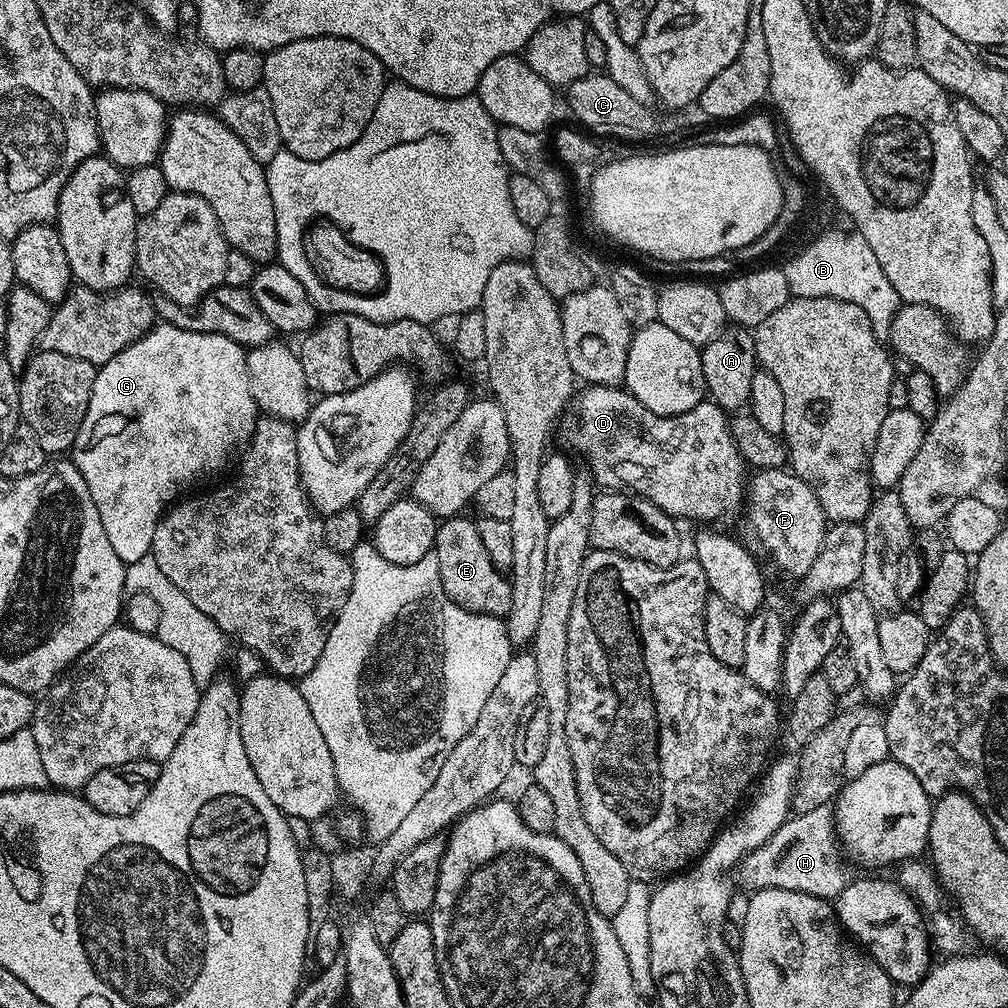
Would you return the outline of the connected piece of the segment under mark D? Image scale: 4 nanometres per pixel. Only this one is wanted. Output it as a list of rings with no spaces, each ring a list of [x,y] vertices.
[[[589,384],[583,389],[585,392],[575,397],[571,401],[570,407],[564,412],[562,417],[562,428],[564,426],[564,440],[576,452],[584,455],[584,460],[588,463],[587,471],[590,473],[593,481],[601,489],[616,490],[624,489],[636,493],[638,496],[645,496],[650,502],[654,502],[654,506],[658,506],[665,514],[673,518],[681,518],[680,516],[689,516],[692,520],[716,520],[719,516],[736,516],[741,515],[742,509],[746,504],[746,463],[742,454],[739,453],[739,446],[732,437],[729,428],[730,416],[723,408],[719,408],[712,403],[711,399],[705,398],[700,404],[694,406],[693,409],[686,410],[677,416],[659,416],[652,413],[631,395],[627,390],[620,386],[611,384]]]

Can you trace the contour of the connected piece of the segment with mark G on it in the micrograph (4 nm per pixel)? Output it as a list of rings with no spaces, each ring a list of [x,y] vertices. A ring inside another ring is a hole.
[[[160,322],[138,342],[126,346],[126,350],[122,350],[122,354],[114,354],[114,358],[110,358],[110,362],[97,367],[94,390],[90,394],[90,406],[86,410],[86,418],[78,430],[78,438],[72,443],[70,459],[82,474],[82,478],[86,478],[90,498],[94,498],[94,506],[98,506],[98,518],[102,518],[102,527],[106,529],[106,538],[110,538],[110,546],[114,546],[114,554],[118,554],[118,558],[122,558],[125,566],[138,562],[138,558],[151,553],[154,530],[164,513],[170,506],[177,503],[181,494],[192,490],[187,490],[187,488],[194,487],[199,480],[204,480],[207,476],[212,476],[227,466],[232,452],[239,453],[242,446],[247,445],[248,441],[252,439],[252,431],[256,428],[257,419],[258,409],[254,402],[254,394],[250,394],[250,374],[245,349],[222,334],[202,334]]]

